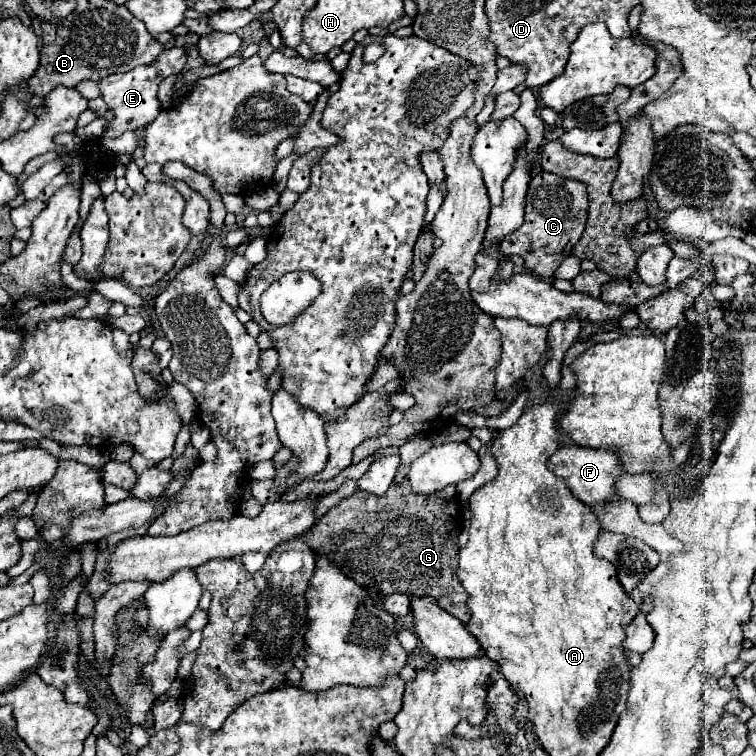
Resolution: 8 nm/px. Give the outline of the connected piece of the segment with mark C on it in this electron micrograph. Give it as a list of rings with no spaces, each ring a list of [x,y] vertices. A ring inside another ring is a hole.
[[[540,171],[532,177],[526,193],[526,217],[520,229],[506,235],[500,243],[502,255],[520,255],[528,271],[542,279],[552,279],[554,271],[572,253],[572,247],[578,243],[588,211],[588,193],[586,185],[576,179],[566,179],[554,173]]]

